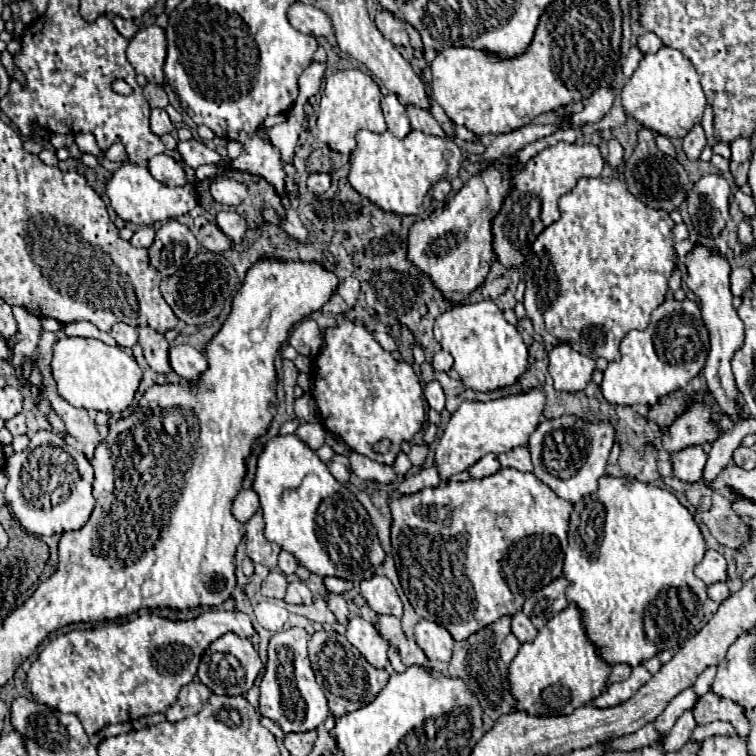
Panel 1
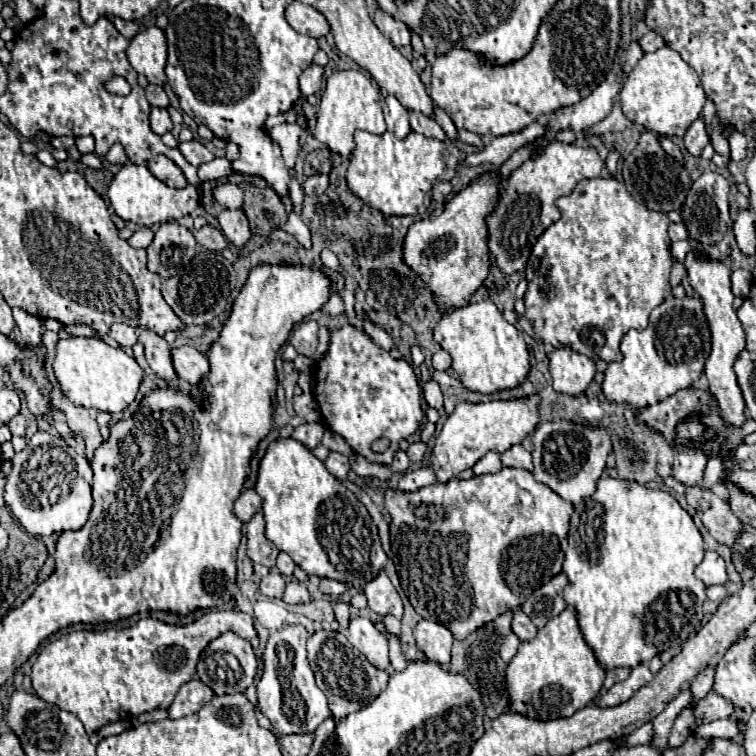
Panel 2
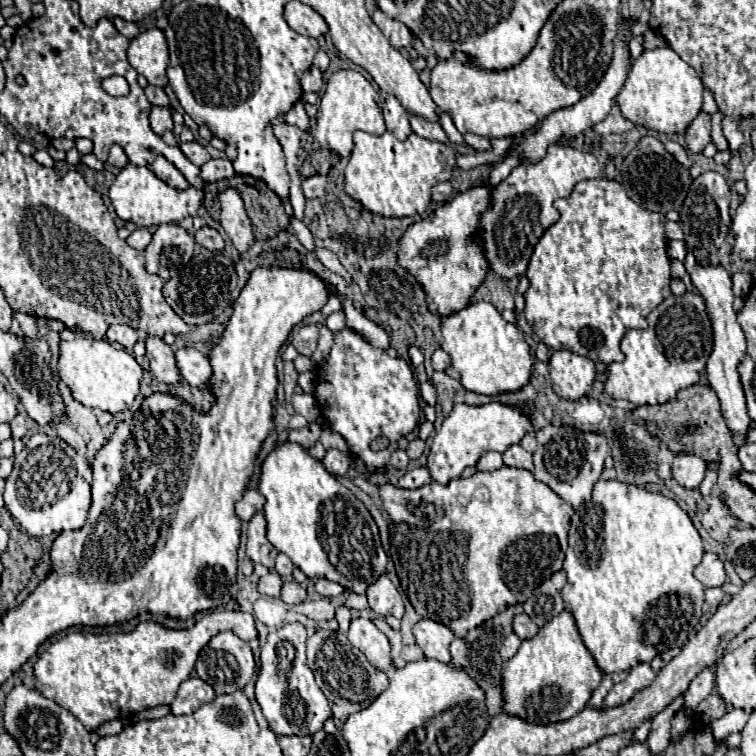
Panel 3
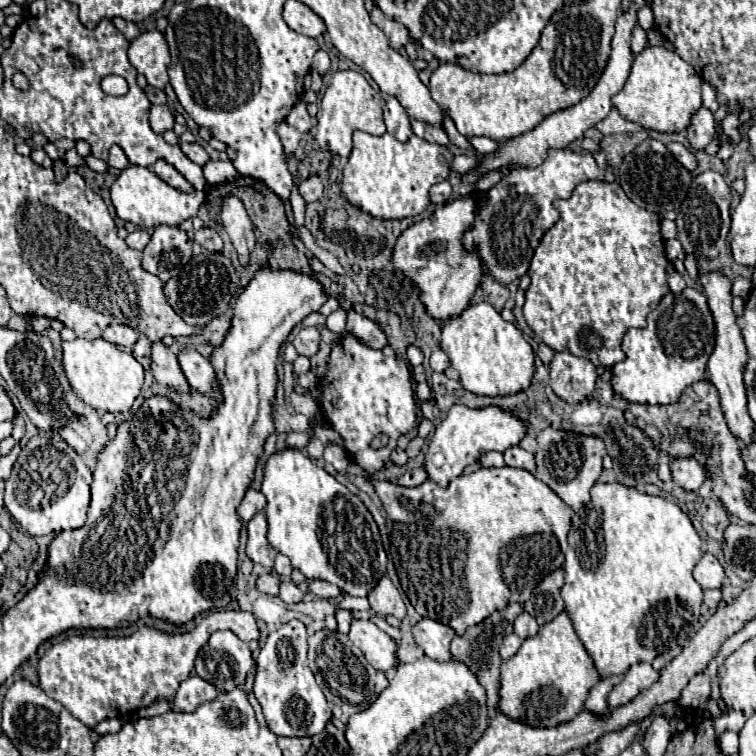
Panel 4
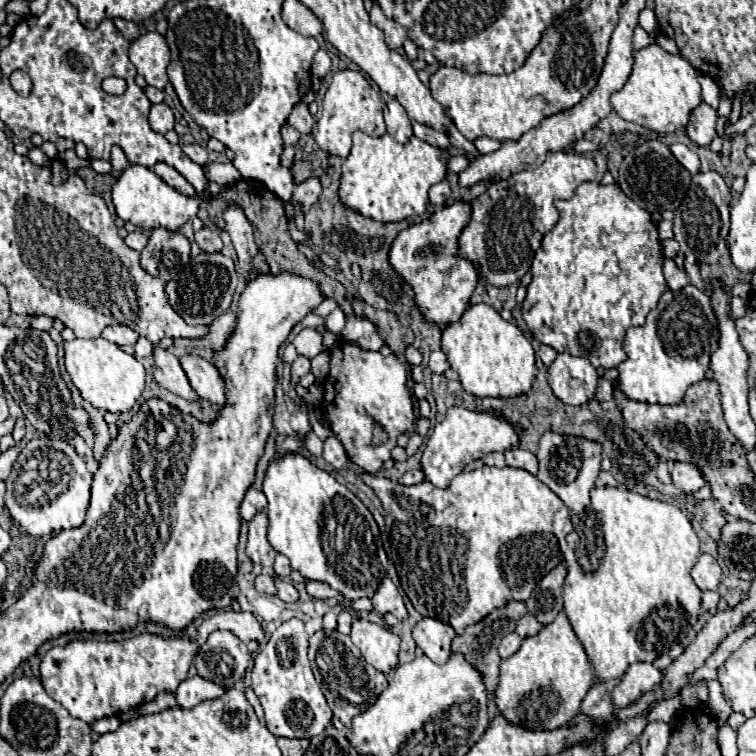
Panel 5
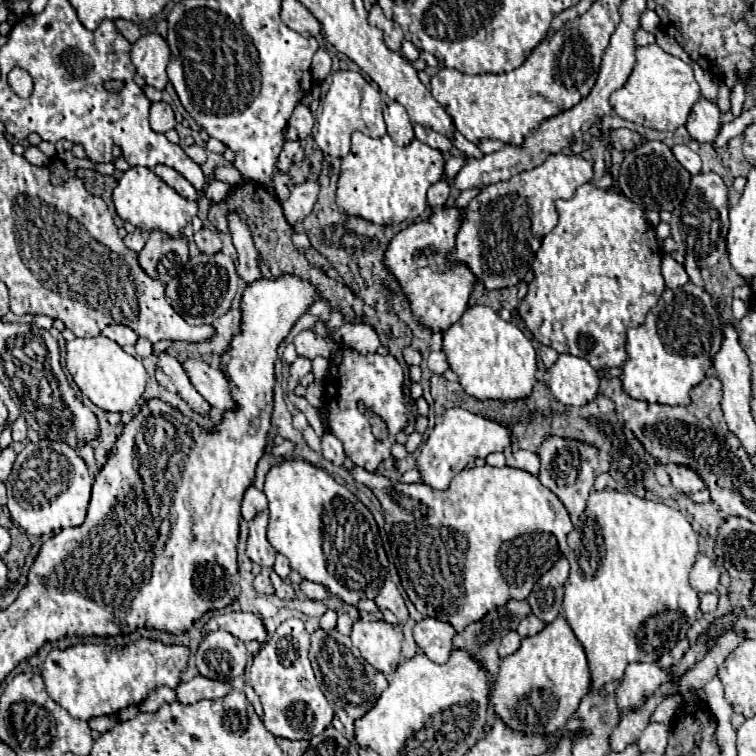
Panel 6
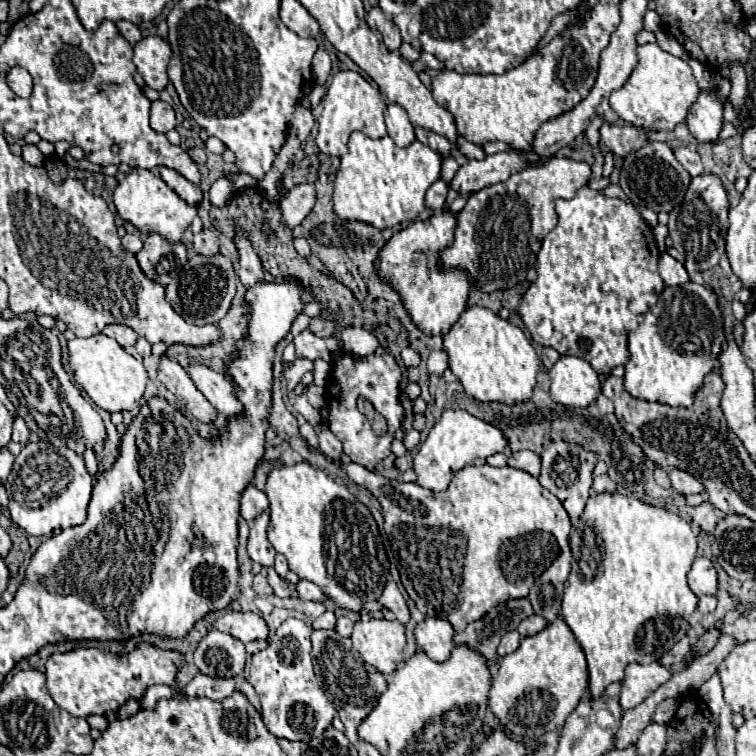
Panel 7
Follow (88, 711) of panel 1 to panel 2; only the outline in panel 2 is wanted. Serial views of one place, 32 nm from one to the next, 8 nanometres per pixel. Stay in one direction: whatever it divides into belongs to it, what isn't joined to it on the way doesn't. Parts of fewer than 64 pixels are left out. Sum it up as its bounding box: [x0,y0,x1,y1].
[30,610,256,734]

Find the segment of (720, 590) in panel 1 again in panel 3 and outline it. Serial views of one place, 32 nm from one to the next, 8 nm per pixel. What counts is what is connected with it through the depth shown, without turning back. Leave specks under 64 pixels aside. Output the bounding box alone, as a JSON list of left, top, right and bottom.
[706,586,726,606]

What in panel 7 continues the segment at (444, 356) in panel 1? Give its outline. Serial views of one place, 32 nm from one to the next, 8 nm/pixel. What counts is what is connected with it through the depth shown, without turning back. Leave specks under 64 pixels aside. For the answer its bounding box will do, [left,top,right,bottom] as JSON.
[428,350,448,374]

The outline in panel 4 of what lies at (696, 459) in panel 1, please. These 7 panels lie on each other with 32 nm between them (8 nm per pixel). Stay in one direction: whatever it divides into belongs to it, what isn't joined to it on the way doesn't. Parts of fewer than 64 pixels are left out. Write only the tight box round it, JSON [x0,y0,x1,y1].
[670,458,706,490]

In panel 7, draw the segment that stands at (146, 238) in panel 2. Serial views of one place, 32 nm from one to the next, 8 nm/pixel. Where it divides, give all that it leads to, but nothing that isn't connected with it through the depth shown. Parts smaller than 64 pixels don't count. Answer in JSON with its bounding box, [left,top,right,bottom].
[122,234,144,252]

